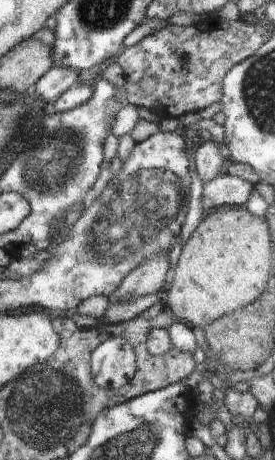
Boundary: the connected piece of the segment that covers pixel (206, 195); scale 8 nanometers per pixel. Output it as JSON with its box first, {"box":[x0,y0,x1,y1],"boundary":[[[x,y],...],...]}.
{"box":[202,174,254,209],"boundary":[[[230,174],[217,175],[210,183],[203,185],[202,207],[212,209],[212,207],[222,207],[236,205],[243,207],[254,191],[248,181]]]}

